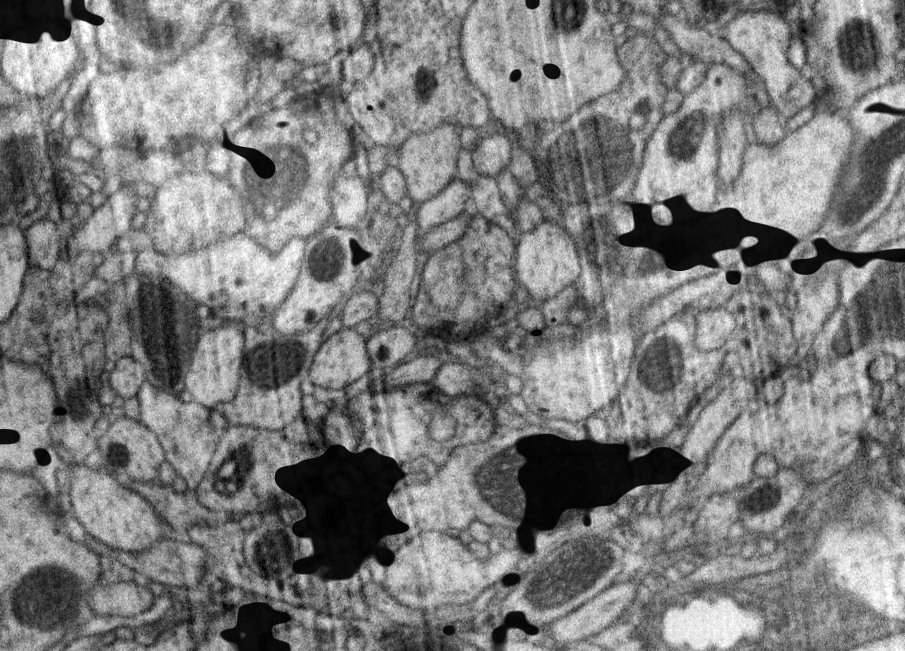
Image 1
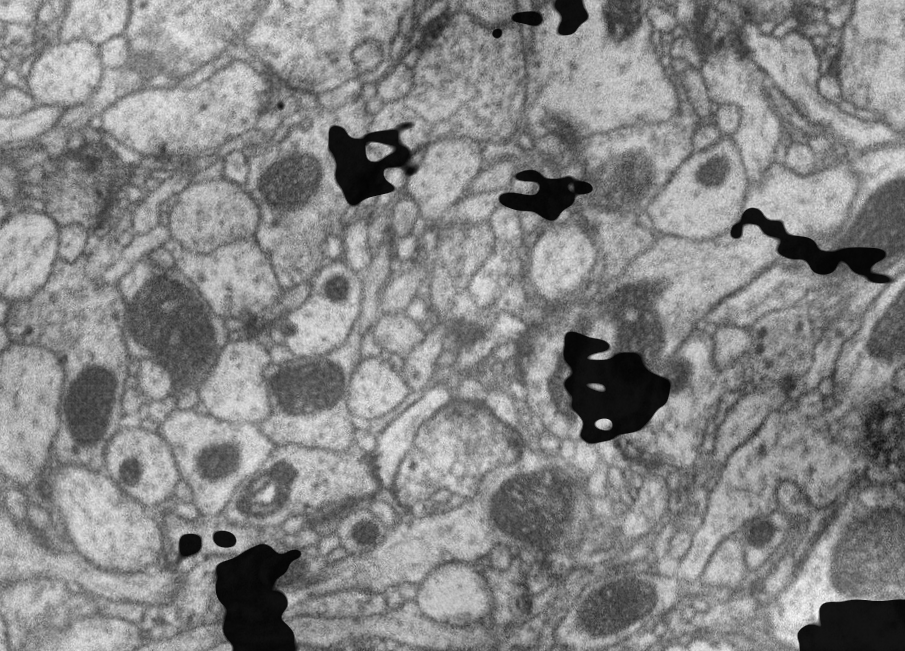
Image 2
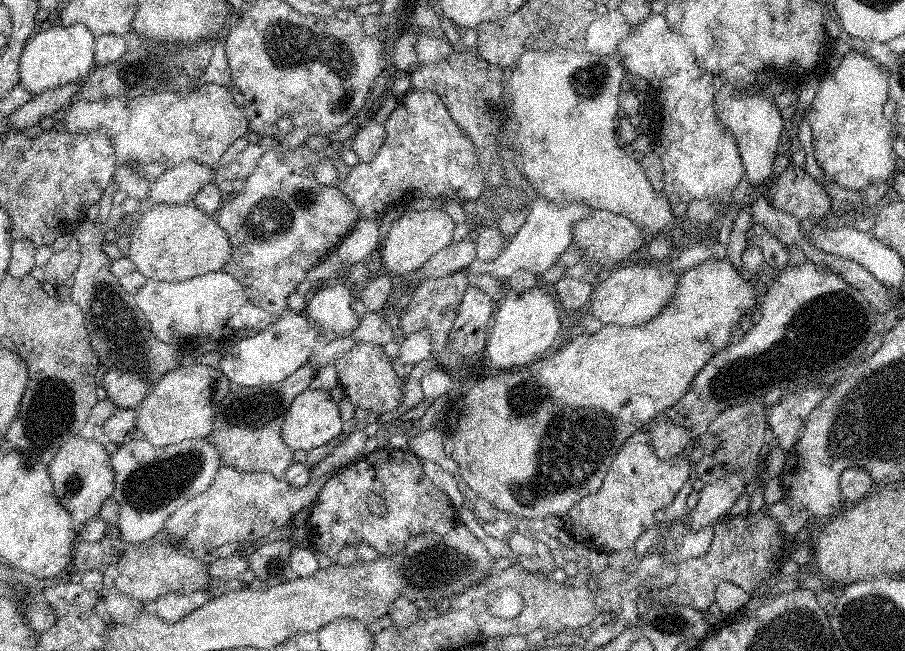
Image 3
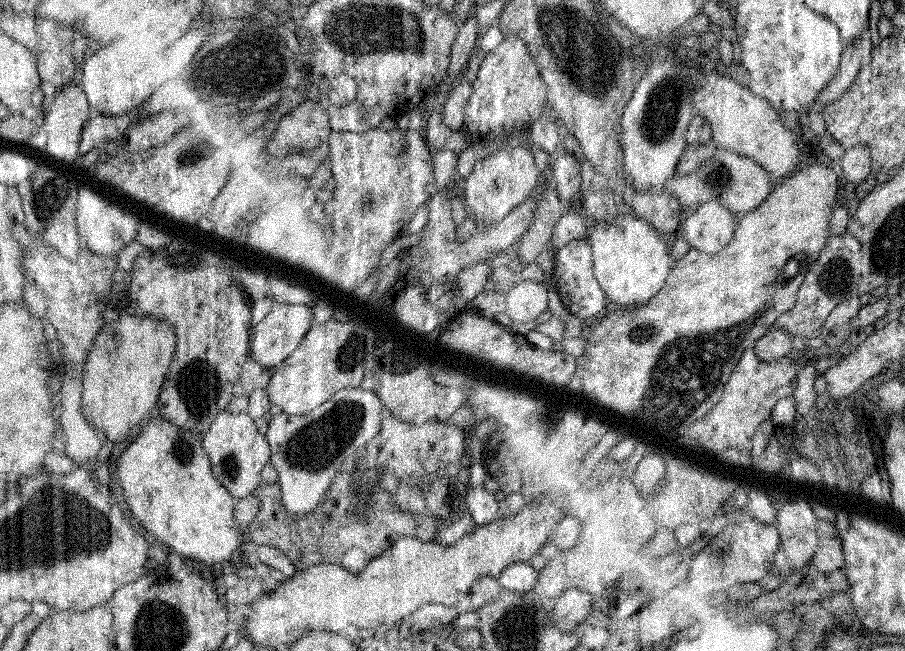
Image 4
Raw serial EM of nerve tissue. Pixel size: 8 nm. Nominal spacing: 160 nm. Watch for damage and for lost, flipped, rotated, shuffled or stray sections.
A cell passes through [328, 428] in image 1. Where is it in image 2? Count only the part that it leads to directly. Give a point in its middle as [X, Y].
[396, 442]

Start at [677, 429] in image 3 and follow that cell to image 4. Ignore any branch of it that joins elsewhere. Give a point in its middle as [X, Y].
[774, 347]

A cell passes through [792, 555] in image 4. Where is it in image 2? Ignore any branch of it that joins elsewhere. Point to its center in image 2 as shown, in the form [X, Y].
[727, 567]

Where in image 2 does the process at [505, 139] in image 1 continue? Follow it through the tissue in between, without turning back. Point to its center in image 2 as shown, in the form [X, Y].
[498, 177]

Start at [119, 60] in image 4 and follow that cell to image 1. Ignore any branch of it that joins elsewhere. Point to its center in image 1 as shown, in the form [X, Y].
[34, 59]

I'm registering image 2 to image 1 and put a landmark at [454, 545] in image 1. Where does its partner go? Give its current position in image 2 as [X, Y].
[488, 573]

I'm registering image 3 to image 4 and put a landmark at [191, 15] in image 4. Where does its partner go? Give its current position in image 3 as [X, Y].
[136, 6]

